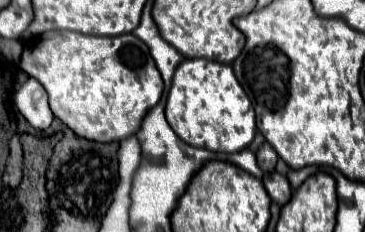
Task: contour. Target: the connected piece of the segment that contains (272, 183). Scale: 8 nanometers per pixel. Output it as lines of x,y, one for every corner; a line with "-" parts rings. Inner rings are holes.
268,172
262,176
262,184
268,192
268,196
272,198
272,202
278,202
278,204
286,204
292,196
292,188
290,188
290,182
286,180
286,176
278,174
278,172

